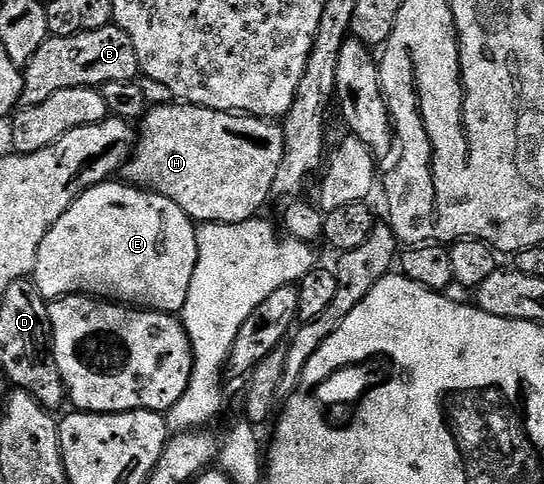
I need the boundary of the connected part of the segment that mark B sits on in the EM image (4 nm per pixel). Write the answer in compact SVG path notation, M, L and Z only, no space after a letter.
M111 26L84 34L50 36L25 64L24 75L26 88L22 92L22 104L31 108L60 90L98 88L108 82L137 81L140 69L132 38L128 38L123 28Z

